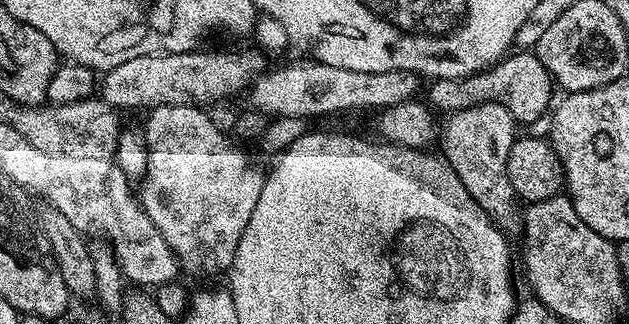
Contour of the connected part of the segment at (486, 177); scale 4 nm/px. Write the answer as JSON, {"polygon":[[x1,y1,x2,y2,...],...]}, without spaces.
{"polygon":[[490,101,476,104,473,108,465,108,462,111,456,111,450,114,443,123,443,130,439,135,440,146,445,146,443,150,444,158,451,164,455,174,461,178,465,186,465,192,471,193,475,201,484,211,487,212,490,219,501,228,502,232,510,233,522,226,523,211,517,208,519,196,517,195,511,183,509,176,509,154,513,148,514,141,519,137,519,123,513,118,513,115,502,103]]}

